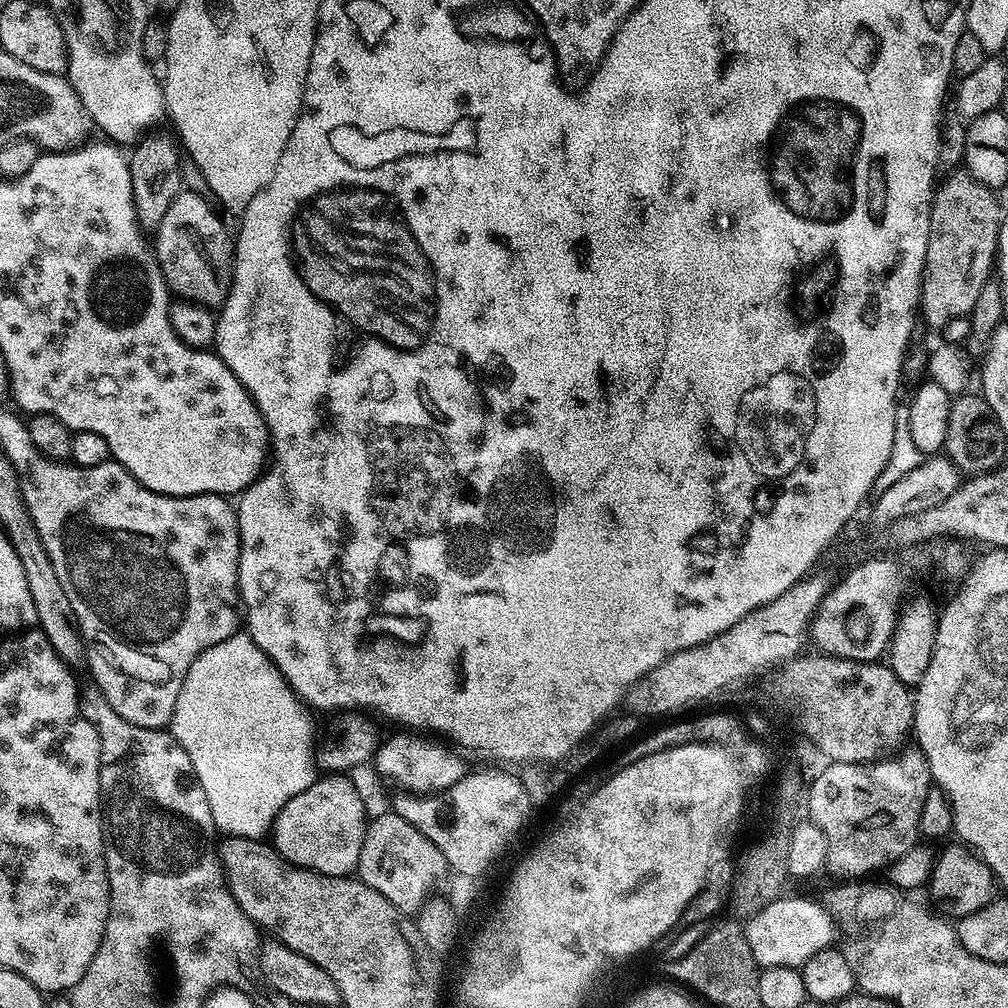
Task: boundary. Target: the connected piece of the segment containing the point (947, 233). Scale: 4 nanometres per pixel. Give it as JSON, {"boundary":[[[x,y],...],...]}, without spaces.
{"boundary":[[[967,170],[949,171],[948,177],[941,179],[934,189],[932,198],[932,213],[930,214],[930,242],[926,246],[926,262],[924,263],[924,277],[922,278],[922,286],[920,287],[920,311],[919,315],[936,330],[943,330],[947,324],[954,322],[954,318],[962,318],[968,316],[974,310],[974,302],[978,299],[978,294],[982,294],[982,286],[986,286],[986,282],[990,279],[994,272],[996,263],[996,247],[1000,241],[1000,221],[1002,213],[1000,213],[1000,200],[993,189],[988,188],[982,182],[978,181]]]}

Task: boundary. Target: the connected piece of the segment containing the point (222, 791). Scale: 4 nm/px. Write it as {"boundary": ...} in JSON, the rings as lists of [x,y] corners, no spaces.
{"boundary":[[[237,630],[233,636],[226,638],[226,642],[218,642],[207,648],[192,663],[182,682],[178,702],[174,706],[170,731],[180,748],[186,750],[192,763],[191,775],[194,777],[195,783],[199,784],[200,789],[206,794],[207,815],[212,816],[213,822],[221,828],[221,833],[248,839],[261,839],[271,829],[272,821],[275,820],[278,810],[282,810],[282,806],[286,806],[286,802],[290,802],[290,798],[294,798],[294,794],[302,794],[302,790],[306,790],[318,779],[318,769],[314,763],[314,732],[312,736],[312,720],[308,715],[310,715],[309,709],[292,693],[291,686],[278,670],[278,666],[274,666],[272,659],[253,642],[247,631]]]}

